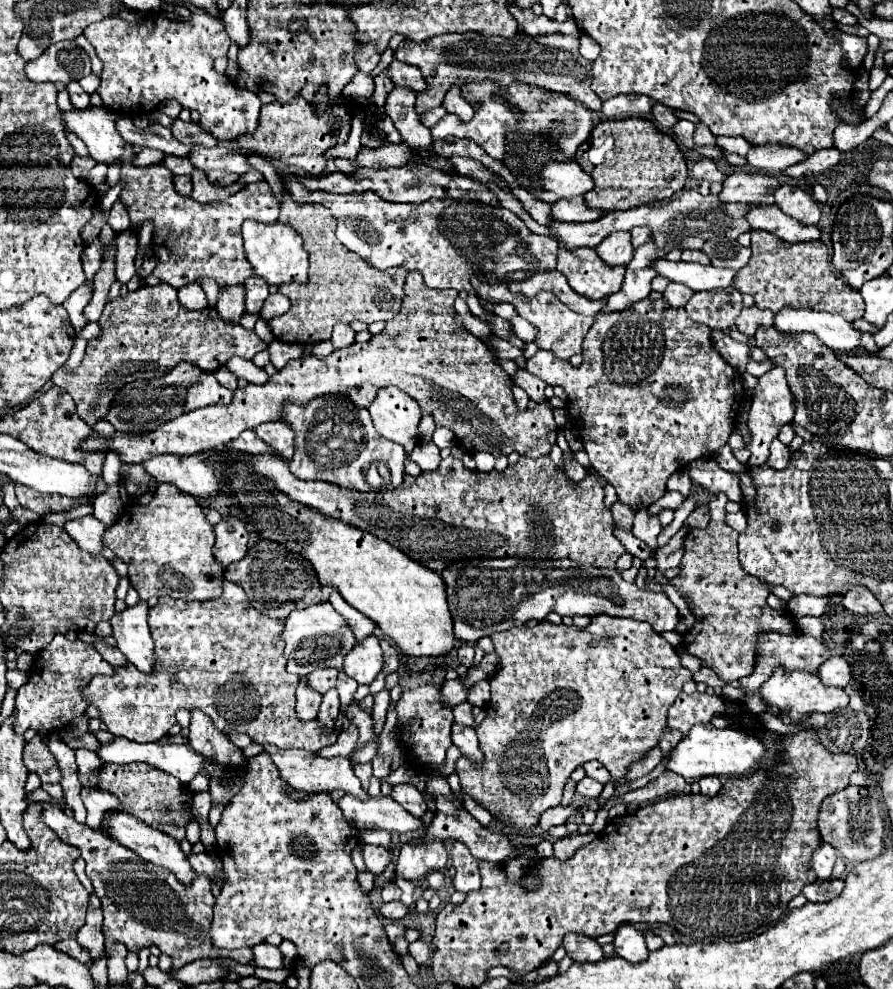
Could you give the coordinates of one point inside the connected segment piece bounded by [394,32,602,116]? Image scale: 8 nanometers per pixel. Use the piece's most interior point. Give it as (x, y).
(448, 59)

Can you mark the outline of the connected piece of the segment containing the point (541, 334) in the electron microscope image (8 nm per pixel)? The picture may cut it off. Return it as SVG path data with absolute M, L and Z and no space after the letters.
M478 282L478 284L476 284L476 292L478 292L478 296L490 298L490 300L494 300L494 302L510 302L510 304L514 304L516 310L518 310L518 314L538 328L538 338L536 338L538 348L552 350L558 358L564 358L564 360L568 360L570 356L582 352L584 334L586 334L588 328L592 326L594 318L582 316L582 314L578 314L578 312L572 312L572 310L566 308L566 304L562 304L554 294L550 294L550 292L540 292L540 294L536 294L534 298L528 300L528 298L524 298L522 294L512 294L504 284L486 284L486 282Z

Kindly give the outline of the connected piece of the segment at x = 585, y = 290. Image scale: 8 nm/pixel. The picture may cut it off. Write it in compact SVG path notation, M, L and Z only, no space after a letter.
M560 248L558 270L580 296L600 300L620 290L626 266L606 266L592 248Z

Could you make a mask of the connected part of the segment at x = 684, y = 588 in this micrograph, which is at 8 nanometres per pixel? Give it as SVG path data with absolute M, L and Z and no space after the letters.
M716 494L710 499L710 524L706 528L692 528L684 540L684 556L680 562L680 574L670 580L670 584L678 590L678 594L686 600L690 612L694 614L694 626L684 634L684 650L696 654L704 666L712 668L720 680L736 682L754 672L754 646L758 634L762 632L778 632L786 636L798 634L796 624L790 614L782 614L782 610L772 610L766 604L768 588L760 578L746 574L738 562L738 532L726 524L726 494Z

